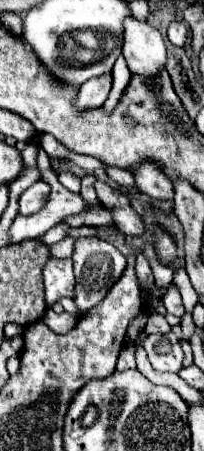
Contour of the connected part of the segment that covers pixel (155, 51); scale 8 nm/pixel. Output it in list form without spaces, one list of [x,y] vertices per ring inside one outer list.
[[[134,18],[126,20],[122,54],[130,72],[146,78],[156,76],[158,70],[166,66],[166,46],[160,32]]]

